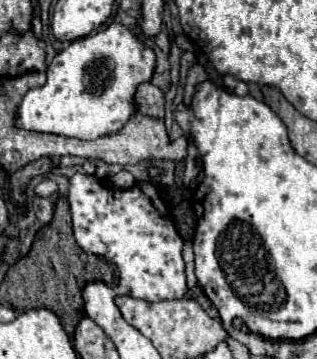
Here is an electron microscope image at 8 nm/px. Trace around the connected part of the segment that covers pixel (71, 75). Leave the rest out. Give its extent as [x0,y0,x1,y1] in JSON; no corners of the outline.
[17,23,155,139]

